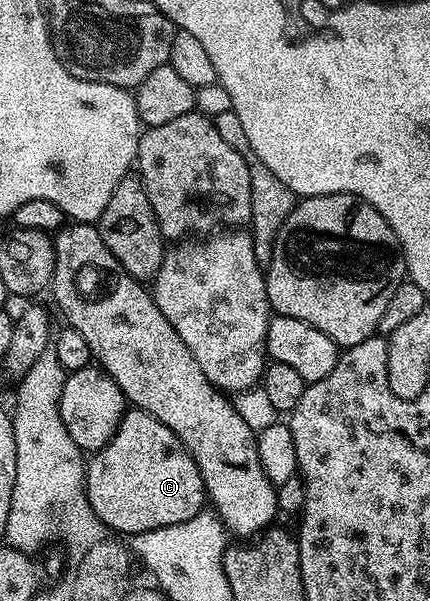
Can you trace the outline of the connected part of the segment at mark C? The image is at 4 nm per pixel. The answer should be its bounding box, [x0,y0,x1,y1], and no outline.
[85,409,207,537]

